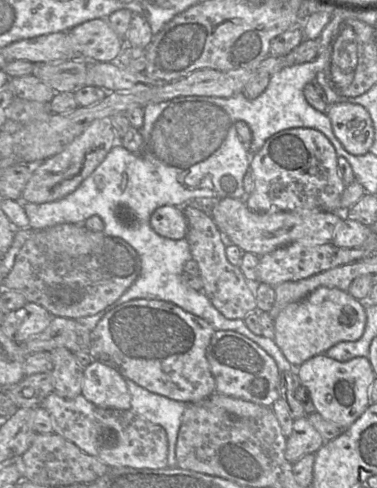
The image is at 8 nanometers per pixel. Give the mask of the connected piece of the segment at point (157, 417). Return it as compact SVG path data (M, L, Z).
M126 379L131 395L132 412L147 421L162 427L168 439L167 468L176 468L176 444L181 426L181 418L187 404L152 393L132 380Z

